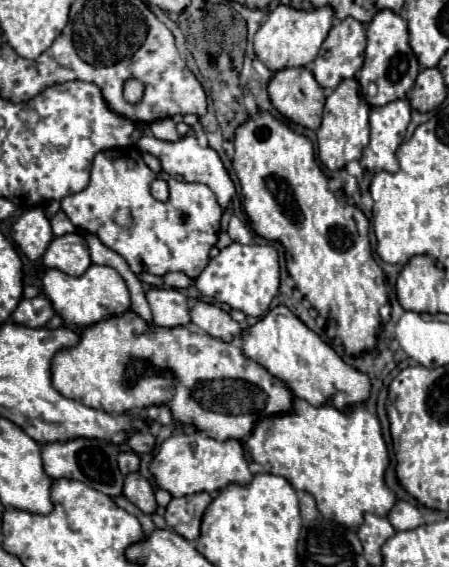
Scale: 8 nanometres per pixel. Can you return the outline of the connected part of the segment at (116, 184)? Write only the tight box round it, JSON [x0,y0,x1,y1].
[60,146,222,278]

